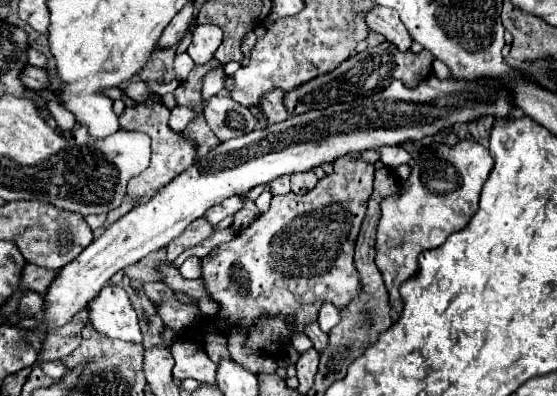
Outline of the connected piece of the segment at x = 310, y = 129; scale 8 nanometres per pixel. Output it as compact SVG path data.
M429 76L419 86L407 88L401 80L393 80L385 90L345 104L331 104L323 110L311 110L299 116L289 116L283 122L271 124L265 130L253 130L245 136L227 140L213 148L205 158L181 172L175 180L161 188L149 202L135 206L113 226L105 228L71 264L59 270L57 278L45 294L45 306L39 320L45 324L37 336L47 336L51 328L59 328L79 312L85 304L111 280L111 276L147 254L167 246L193 220L205 216L211 206L225 198L243 196L255 186L265 186L275 178L293 172L307 172L323 164L333 164L341 156L359 156L365 150L379 146L399 146L419 142L425 136L449 132L455 124L469 124L483 116L505 118L515 110L511 88L499 78L477 80L439 80Z

